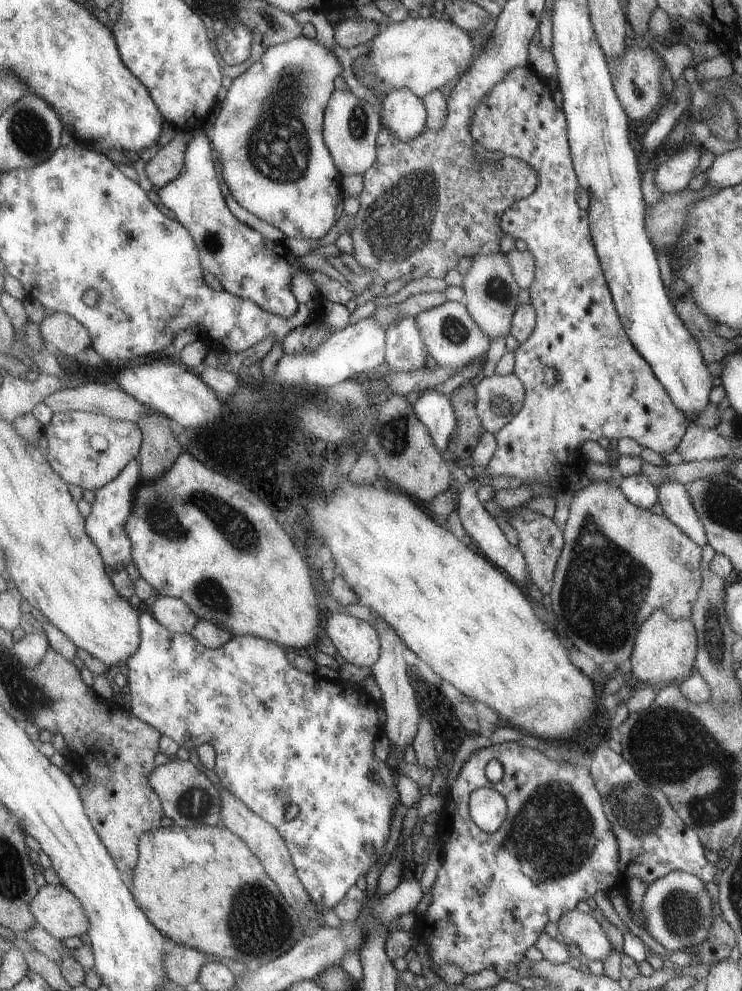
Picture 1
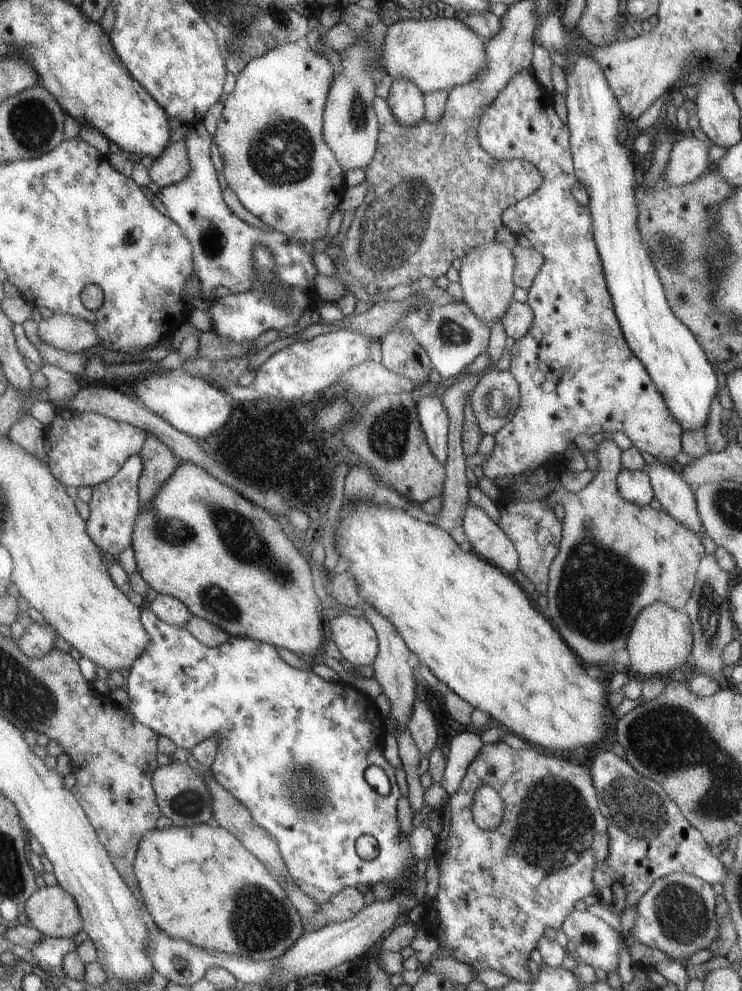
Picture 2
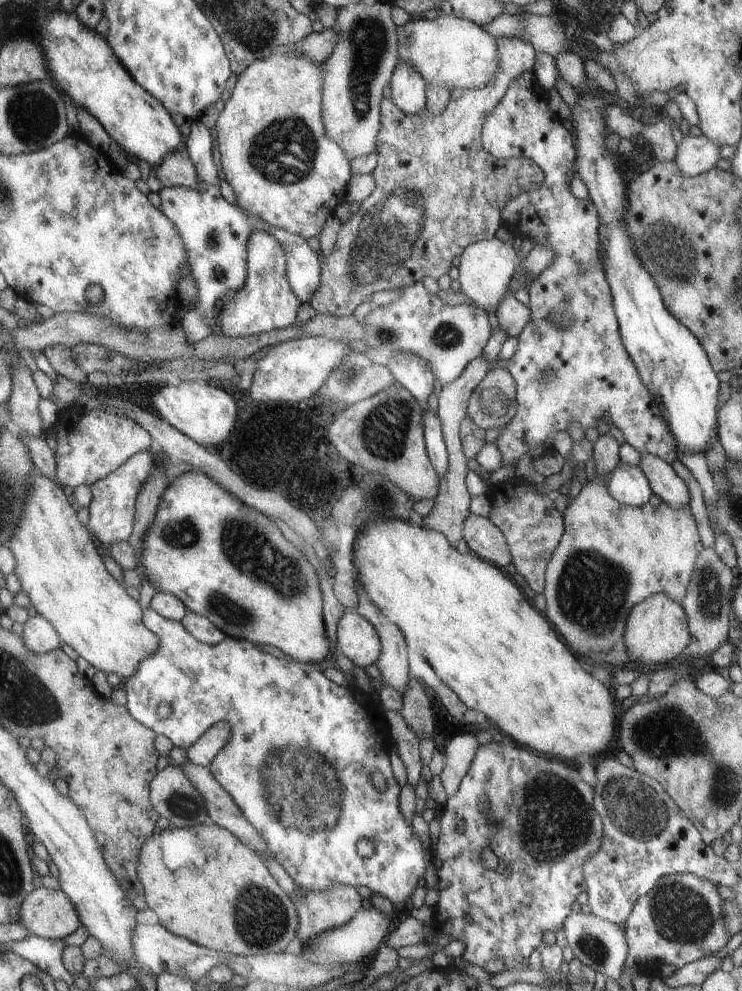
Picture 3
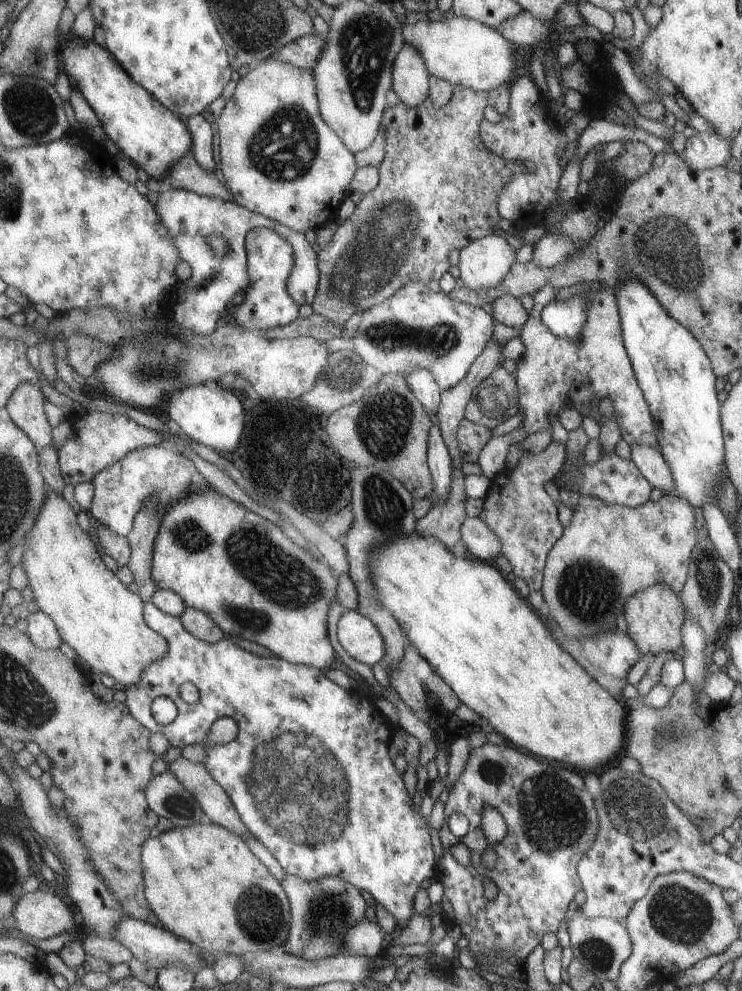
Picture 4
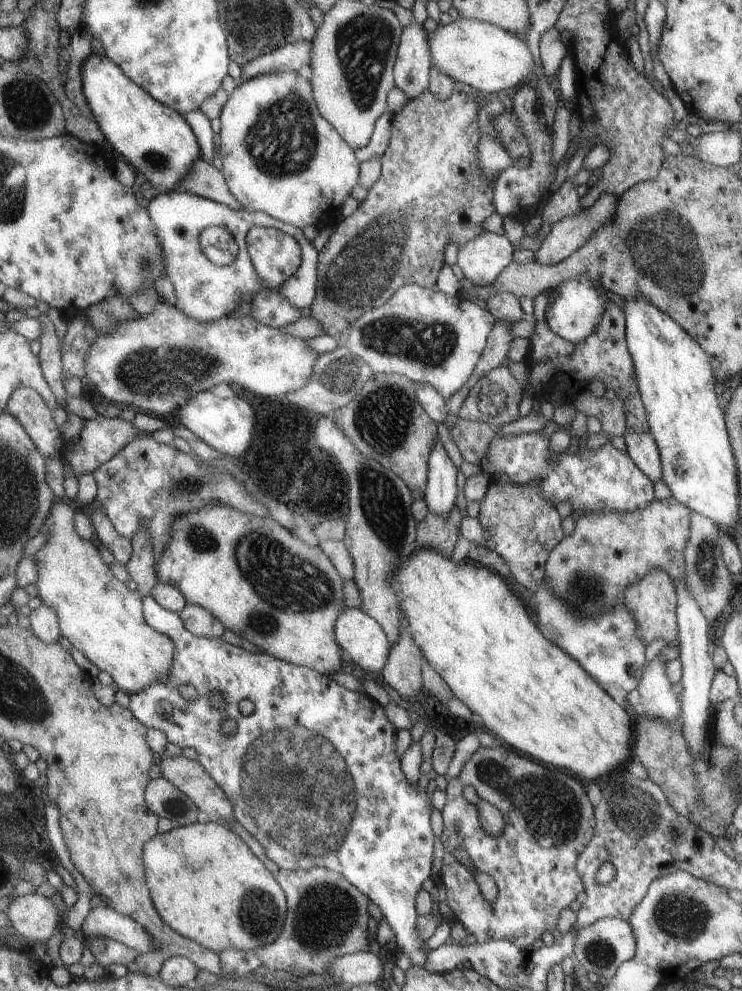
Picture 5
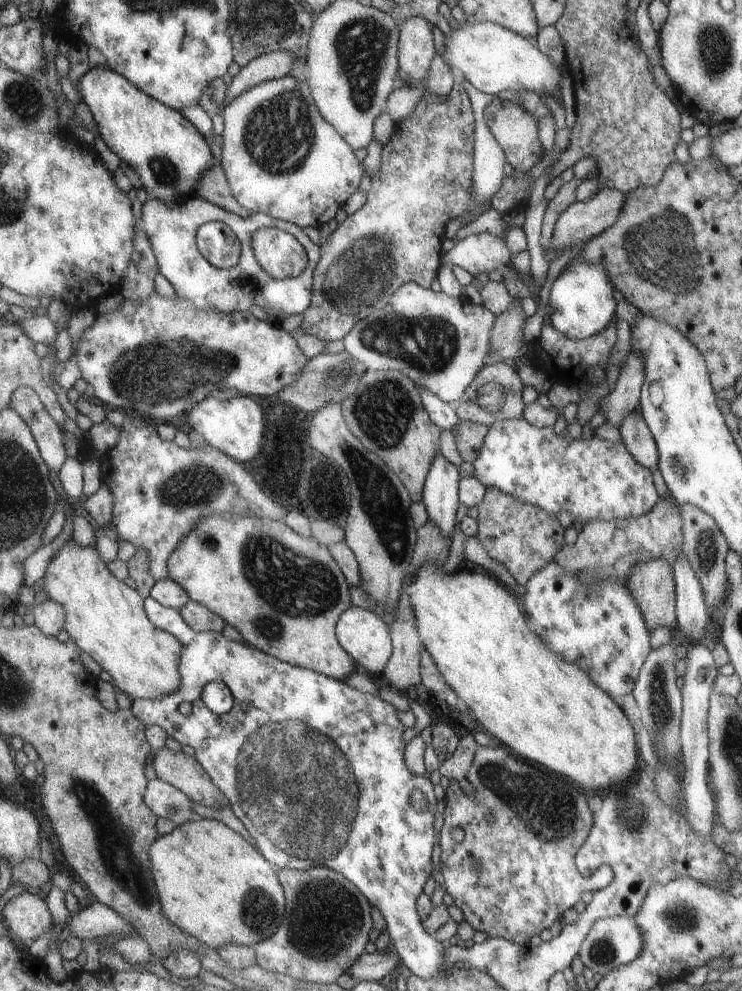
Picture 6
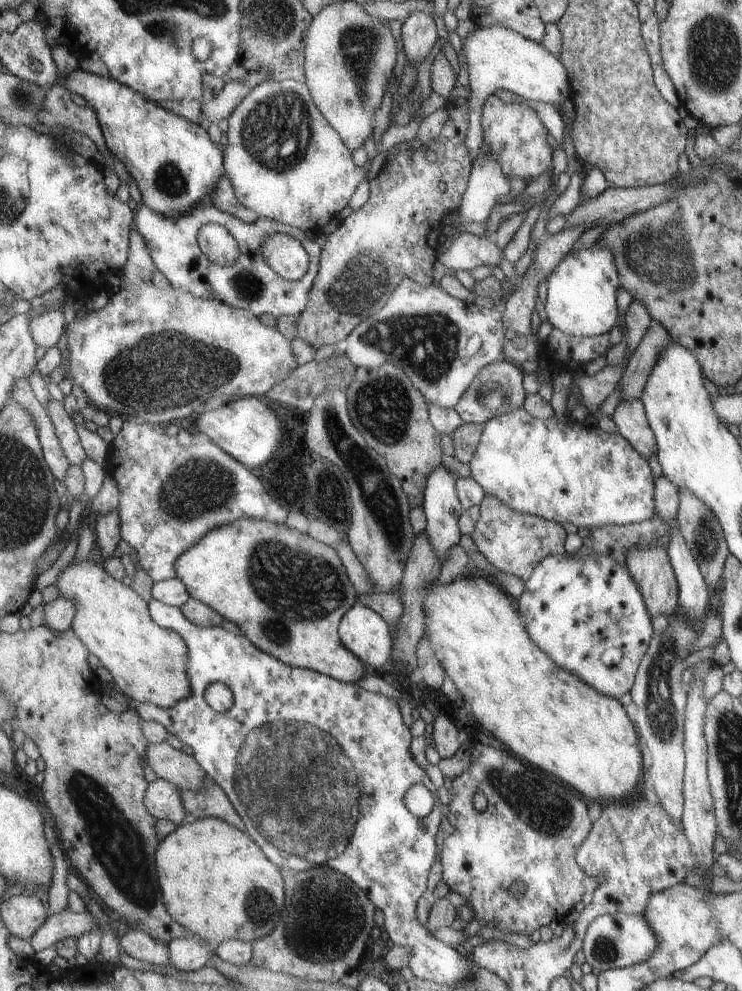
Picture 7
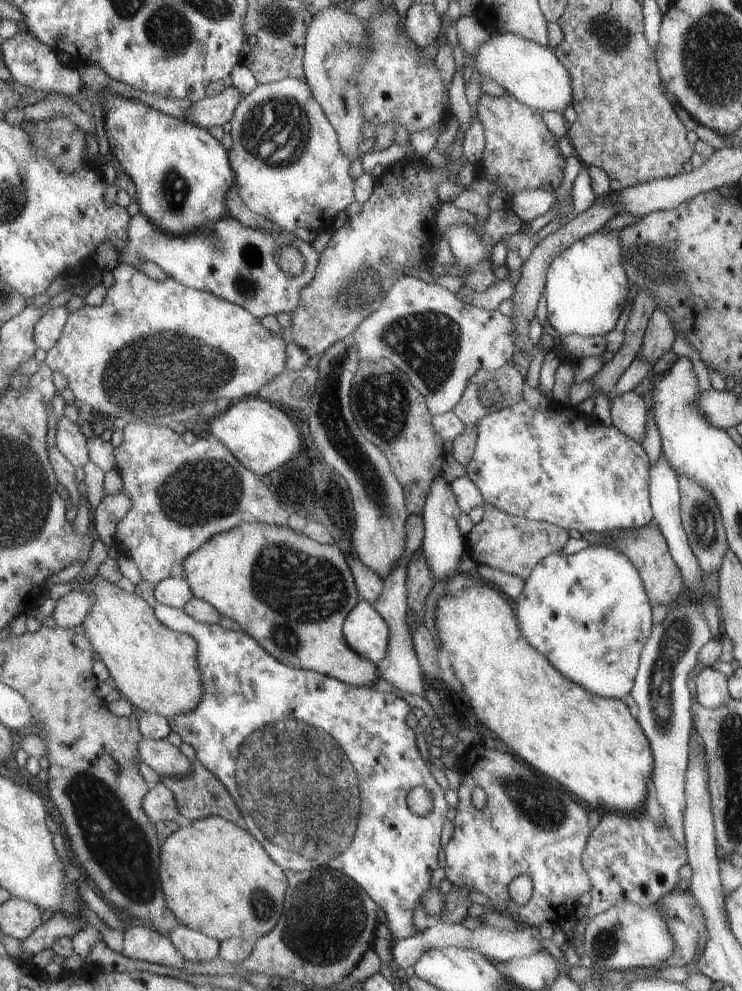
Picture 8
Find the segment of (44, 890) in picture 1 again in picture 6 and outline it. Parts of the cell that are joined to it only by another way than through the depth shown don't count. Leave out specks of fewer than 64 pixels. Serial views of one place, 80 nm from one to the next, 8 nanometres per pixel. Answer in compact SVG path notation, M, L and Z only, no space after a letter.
M25 892L11 898L4 907L3 916L13 934L28 944L53 927L53 913L48 901L36 894Z

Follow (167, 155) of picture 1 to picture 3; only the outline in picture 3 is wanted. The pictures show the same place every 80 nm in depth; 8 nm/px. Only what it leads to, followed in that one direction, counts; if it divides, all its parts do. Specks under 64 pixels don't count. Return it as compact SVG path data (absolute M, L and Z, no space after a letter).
M177 148L172 155L166 156L153 174L163 187L197 187L196 170L186 154L186 148Z

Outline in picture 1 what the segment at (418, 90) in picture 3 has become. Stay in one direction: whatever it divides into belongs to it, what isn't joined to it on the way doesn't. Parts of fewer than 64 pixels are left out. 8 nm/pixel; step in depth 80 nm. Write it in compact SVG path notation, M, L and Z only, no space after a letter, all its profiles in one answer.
M393 89L380 101L382 126L387 127L403 143L413 140L423 131L427 122L427 109L424 101L409 89Z

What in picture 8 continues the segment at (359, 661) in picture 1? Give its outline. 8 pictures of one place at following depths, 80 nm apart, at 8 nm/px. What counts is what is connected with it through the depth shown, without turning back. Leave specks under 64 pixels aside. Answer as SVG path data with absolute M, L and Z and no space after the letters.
M361 599L359 604L355 604L355 606L349 610L347 616L344 618L343 635L349 647L359 656L370 660L374 665L387 656L388 623L368 601Z

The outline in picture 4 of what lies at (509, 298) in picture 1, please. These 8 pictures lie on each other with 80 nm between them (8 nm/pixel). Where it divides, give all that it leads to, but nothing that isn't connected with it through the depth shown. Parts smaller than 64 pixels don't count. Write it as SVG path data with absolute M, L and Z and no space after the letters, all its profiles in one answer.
M504 234L472 240L458 251L458 277L474 297L475 293L494 289L515 262L515 250L507 244Z

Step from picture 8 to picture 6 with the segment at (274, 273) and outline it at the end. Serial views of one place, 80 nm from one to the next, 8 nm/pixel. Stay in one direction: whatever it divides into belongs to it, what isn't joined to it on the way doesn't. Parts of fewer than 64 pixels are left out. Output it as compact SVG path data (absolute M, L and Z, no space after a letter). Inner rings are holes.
M191 196L183 199L182 201L164 201L161 199L149 198L143 204L142 217L144 220L144 228L147 236L151 239L155 254L158 258L160 272L163 276L171 282L175 288L177 297L192 303L196 309L210 309L211 311L221 311L228 313L231 311L247 311L250 306L259 306L259 308L275 309L280 314L297 314L303 313L309 306L311 289L312 289L312 276L315 274L315 266L319 262L320 247L313 244L311 240L303 233L301 227L297 225L280 221L270 217L265 213L251 213L245 218L237 216L235 213L229 212L219 205L213 204L211 201L202 199L201 197ZM209 221L217 221L226 224L233 234L240 242L240 255L235 263L228 269L215 268L209 264L203 256L200 255L195 243L195 232L199 225L208 223ZM261 227L273 227L291 233L296 237L302 245L304 245L305 252L307 253L307 264L304 266L303 272L296 277L287 277L285 280L272 279L268 274L257 264L254 254L250 247L251 233Z

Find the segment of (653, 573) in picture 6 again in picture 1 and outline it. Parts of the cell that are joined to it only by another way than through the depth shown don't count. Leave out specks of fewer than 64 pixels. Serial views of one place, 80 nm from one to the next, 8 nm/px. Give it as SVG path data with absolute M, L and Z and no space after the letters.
M657 609L640 624L628 658L631 673L645 685L679 684L689 678L696 658L697 636L695 625L689 619L673 619Z

